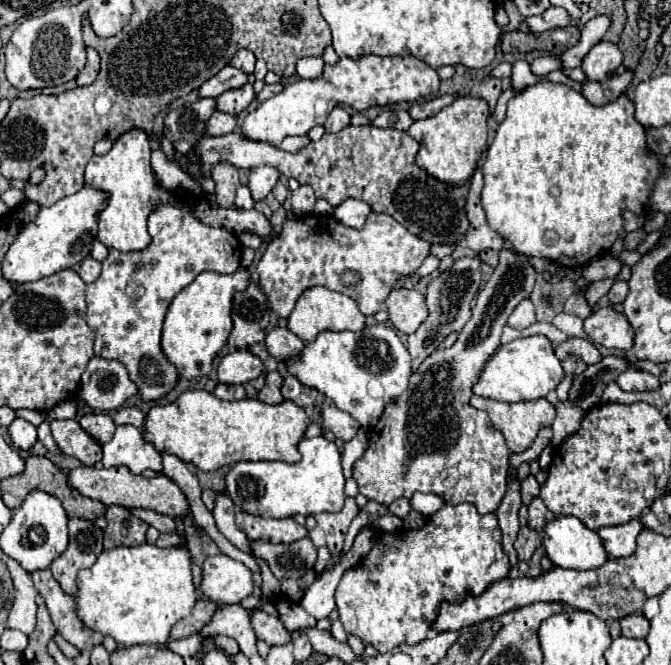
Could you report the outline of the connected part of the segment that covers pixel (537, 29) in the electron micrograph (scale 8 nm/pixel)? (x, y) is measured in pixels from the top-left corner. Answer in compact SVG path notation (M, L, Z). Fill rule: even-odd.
M550 6L546 12L542 12L538 16L530 16L524 22L530 28L530 32L534 32L534 34L540 34L540 32L552 30L552 28L564 28L564 26L572 24L572 20L566 14L566 10L556 8L556 6Z

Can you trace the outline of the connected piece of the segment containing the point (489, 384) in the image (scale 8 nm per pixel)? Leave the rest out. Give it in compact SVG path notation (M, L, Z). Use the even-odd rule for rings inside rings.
M528 336L504 344L496 350L496 354L488 360L482 372L480 382L474 386L474 394L502 402L524 402L544 398L550 390L556 390L562 378L564 370L554 354L552 342L546 336Z

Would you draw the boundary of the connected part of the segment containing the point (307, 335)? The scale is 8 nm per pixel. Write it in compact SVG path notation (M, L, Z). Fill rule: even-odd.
M314 286L314 288L308 288L296 302L296 308L294 312L290 314L288 318L288 328L298 336L302 338L304 342L312 342L322 330L332 330L332 332L342 332L342 330L352 330L352 332L358 332L358 330L364 330L364 324L366 322L366 316L358 310L358 302L344 296L344 294L338 294L338 292L332 292L324 286Z

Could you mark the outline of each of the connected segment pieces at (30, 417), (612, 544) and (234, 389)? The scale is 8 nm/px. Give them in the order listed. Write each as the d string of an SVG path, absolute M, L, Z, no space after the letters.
M22 409L16 411L16 416L21 417L31 424L33 424L35 427L38 427L42 422L45 421L46 415L44 412L40 412L38 410L29 410L29 409Z
M634 518L620 526L604 526L598 530L600 538L604 540L606 552L610 558L622 558L630 556L636 550L636 538L642 532L640 518Z
M218 384L214 394L222 400L242 400L246 398L246 392L244 392L244 386L234 386L234 384Z

